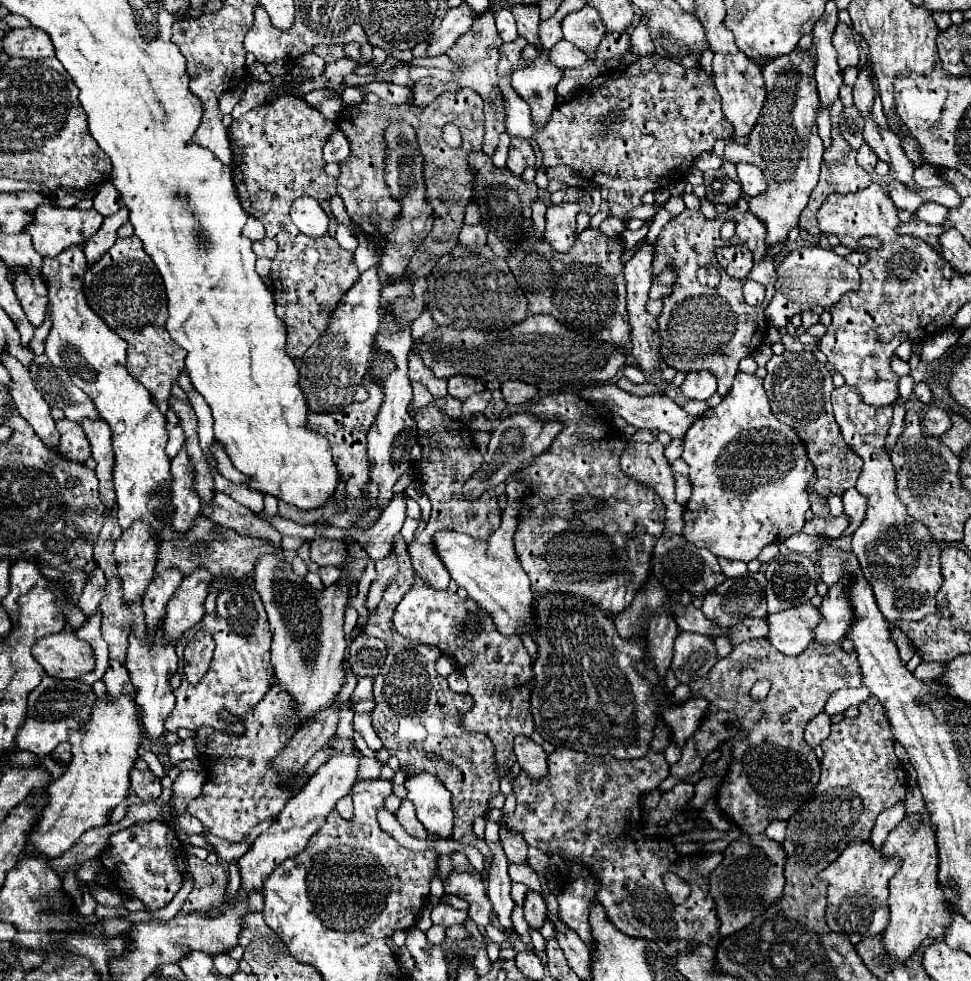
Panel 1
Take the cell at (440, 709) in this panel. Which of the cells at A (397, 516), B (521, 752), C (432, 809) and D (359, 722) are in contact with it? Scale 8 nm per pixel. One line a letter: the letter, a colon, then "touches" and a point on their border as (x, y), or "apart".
A: touches (393, 539)
B: apart
C: touches (446, 789)
D: touches (375, 730)

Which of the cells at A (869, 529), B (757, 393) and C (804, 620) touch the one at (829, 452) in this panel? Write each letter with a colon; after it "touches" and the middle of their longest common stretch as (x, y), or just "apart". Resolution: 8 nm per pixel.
A: touches (844, 437)
B: touches (789, 426)
C: apart

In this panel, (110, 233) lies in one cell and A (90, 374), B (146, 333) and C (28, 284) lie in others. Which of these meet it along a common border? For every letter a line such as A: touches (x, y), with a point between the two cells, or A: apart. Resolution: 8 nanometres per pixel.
A: touches (85, 256)
B: touches (105, 253)
C: apart

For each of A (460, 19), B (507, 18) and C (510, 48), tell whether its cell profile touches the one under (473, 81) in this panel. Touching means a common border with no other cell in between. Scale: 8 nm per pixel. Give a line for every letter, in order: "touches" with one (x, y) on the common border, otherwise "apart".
A: touches (462, 35)
B: touches (496, 27)
C: touches (498, 58)

